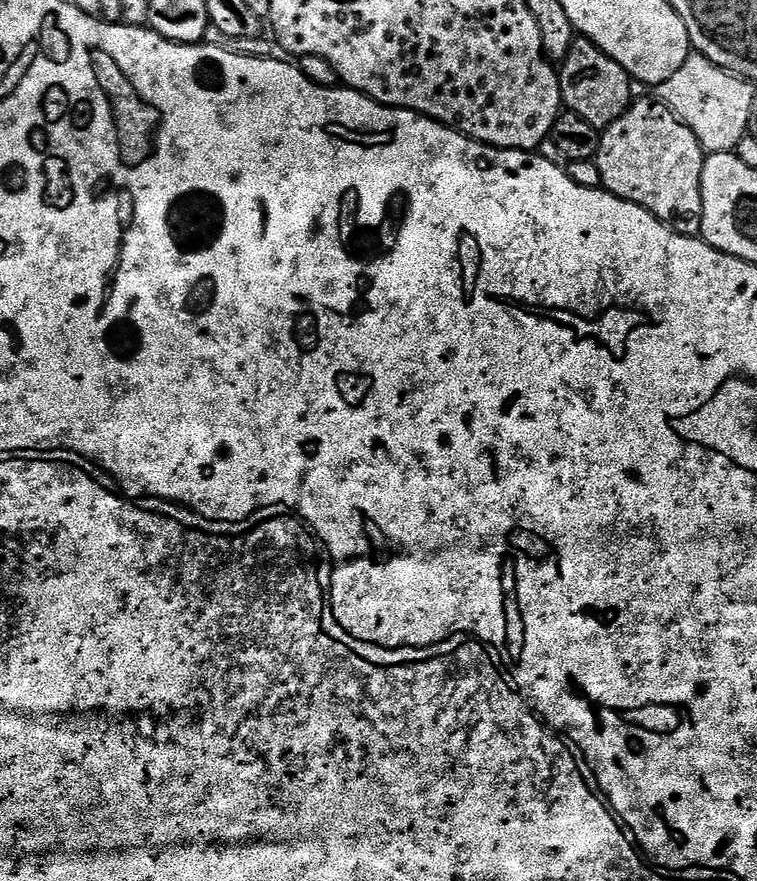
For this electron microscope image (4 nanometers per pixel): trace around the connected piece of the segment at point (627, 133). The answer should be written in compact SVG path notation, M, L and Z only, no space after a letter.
M633 99L632 105L609 128L603 129L600 149L595 161L602 174L604 188L613 196L634 202L654 214L673 232L699 237L702 230L702 166L706 159L704 147L692 131L662 101Z

